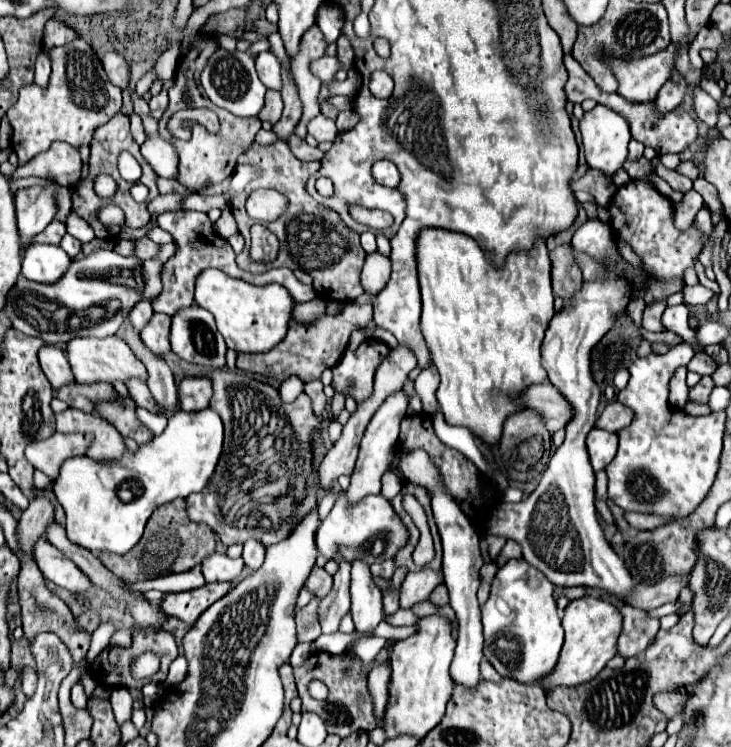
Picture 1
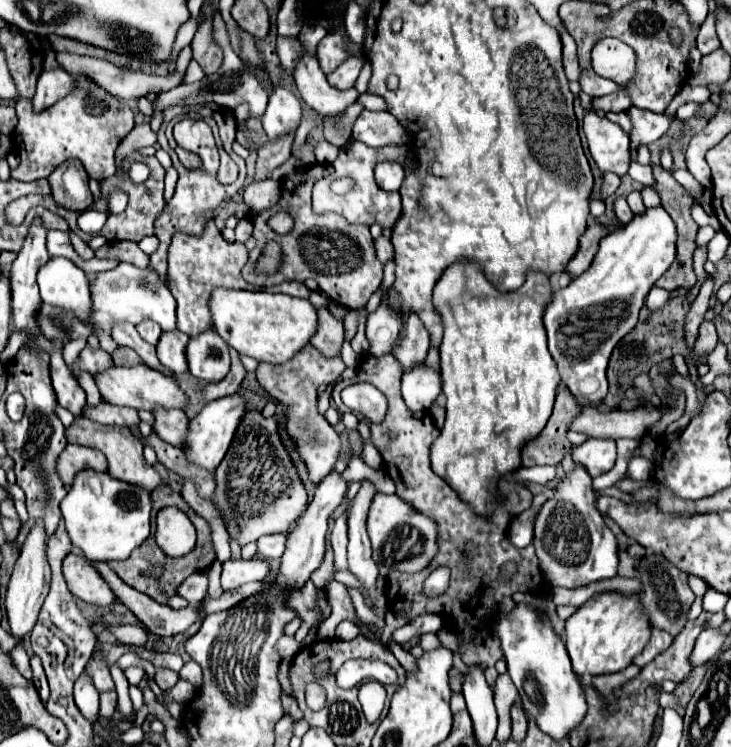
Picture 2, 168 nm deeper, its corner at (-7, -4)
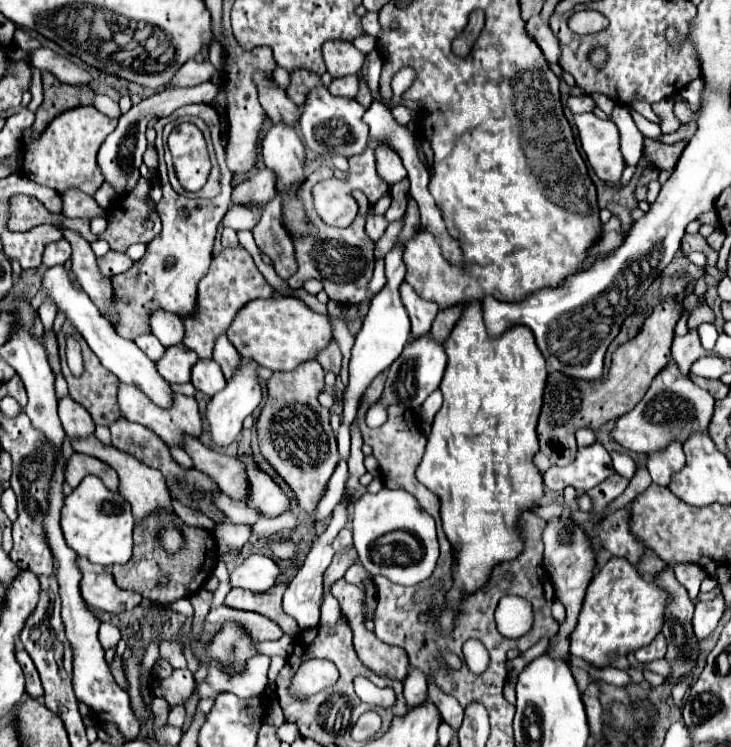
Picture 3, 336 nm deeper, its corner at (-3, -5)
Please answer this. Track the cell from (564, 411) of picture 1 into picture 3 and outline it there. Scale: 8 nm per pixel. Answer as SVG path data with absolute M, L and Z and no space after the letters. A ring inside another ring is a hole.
M668 363L648 387L644 399L626 415L618 419L612 429L612 437L626 449L634 453L656 453L666 449L672 441L686 443L692 433L706 431L714 415L714 397L696 387L688 375L680 375L676 363Z

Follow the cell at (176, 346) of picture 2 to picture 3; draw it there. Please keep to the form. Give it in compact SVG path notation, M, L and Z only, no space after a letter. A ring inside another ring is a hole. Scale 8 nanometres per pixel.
M174 345L166 349L164 357L156 363L156 369L168 383L188 383L196 361L198 355L194 351L184 345Z

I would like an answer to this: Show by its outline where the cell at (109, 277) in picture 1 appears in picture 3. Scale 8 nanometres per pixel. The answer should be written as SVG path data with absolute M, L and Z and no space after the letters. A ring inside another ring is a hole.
M158 309L150 317L150 325L152 325L152 333L160 339L160 343L164 347L180 345L184 339L184 323L180 323L178 315L172 315L172 313Z

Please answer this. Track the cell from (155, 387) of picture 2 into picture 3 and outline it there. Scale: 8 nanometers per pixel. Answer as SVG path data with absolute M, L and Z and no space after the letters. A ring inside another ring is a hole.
M120 383L118 405L120 405L122 415L128 421L134 421L134 423L140 423L140 425L148 427L150 431L154 431L156 435L160 435L160 439L168 447L180 447L182 449L184 435L190 435L190 437L196 437L196 439L200 439L200 435L202 435L202 417L200 417L200 411L198 411L198 405L196 405L194 397L184 397L184 395L176 393L174 405L170 409L160 409L158 405L150 403L150 399L142 391L138 391L136 387Z

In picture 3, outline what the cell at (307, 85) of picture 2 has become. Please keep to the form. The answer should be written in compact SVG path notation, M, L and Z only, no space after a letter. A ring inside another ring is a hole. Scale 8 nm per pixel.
M316 87L308 93L306 103L304 103L304 113L300 117L300 131L306 141L306 147L326 155L326 151L332 155L344 155L344 157L354 157L364 153L368 147L368 125L362 121L364 107L346 97L334 97L328 93L326 87Z

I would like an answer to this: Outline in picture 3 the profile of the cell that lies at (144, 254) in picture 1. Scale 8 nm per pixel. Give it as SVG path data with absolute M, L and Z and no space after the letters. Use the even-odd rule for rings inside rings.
M108 251L104 257L98 259L98 267L100 267L100 273L104 277L114 277L118 273L128 271L132 267L132 259L128 259L124 253Z

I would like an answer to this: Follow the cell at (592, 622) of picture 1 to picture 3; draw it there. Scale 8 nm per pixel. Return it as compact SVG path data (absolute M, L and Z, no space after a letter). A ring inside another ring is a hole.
M612 557L588 585L578 625L570 635L570 653L594 667L604 667L608 653L626 655L652 643L664 625L668 603L670 595L662 587L654 581L644 581L630 561Z

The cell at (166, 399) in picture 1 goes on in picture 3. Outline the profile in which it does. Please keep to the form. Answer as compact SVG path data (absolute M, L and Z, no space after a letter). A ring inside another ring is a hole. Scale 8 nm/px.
M56 225L56 227L60 227L64 239L72 245L72 257L70 257L72 271L76 273L82 289L88 293L92 303L100 307L102 313L108 313L114 319L116 315L110 311L112 309L112 287L110 287L110 281L98 271L96 255L90 249L90 243L78 231L72 231L62 225Z

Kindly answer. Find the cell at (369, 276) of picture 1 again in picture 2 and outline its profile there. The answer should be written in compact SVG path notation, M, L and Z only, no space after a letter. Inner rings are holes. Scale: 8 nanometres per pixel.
M380 236L380 238L374 242L374 246L376 246L376 258L378 258L382 264L386 264L388 260L394 258L394 250L392 250L392 244L390 244L388 238Z

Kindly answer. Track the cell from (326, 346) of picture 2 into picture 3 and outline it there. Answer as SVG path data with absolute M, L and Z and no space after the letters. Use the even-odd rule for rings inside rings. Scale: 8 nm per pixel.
M332 339L330 341L330 345L316 357L316 361L322 365L322 369L324 371L334 371L336 375L340 373L340 363L342 363L342 353L340 353L340 349L338 349L338 345L336 345L336 341Z

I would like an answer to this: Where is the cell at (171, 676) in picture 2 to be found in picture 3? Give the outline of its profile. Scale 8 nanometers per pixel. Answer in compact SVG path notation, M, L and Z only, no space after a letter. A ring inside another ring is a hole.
M176 669L168 679L154 681L154 695L164 697L170 705L182 705L194 693L194 675L188 669Z

